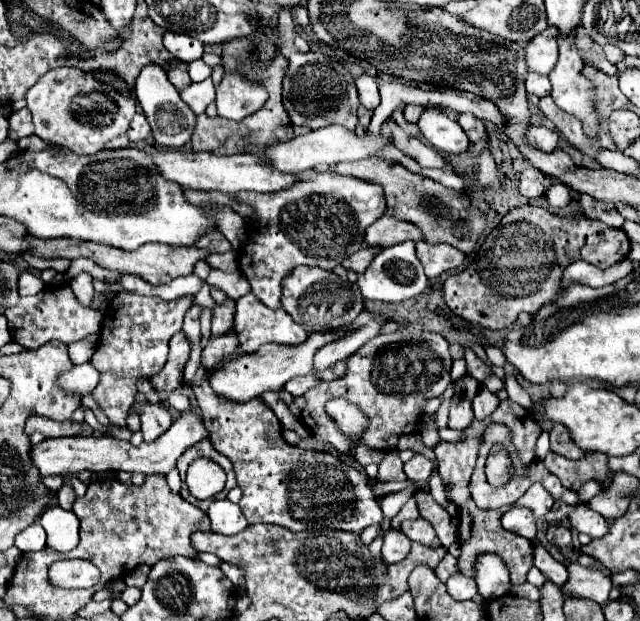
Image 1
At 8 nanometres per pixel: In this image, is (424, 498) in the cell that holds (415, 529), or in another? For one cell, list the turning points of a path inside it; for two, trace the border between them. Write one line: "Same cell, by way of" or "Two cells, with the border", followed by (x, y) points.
Two cells, with the border (421, 517), (424, 518), (424, 520), (430, 522), (430, 524), (434, 527), (434, 530), (436, 531), (438, 538), (443, 542), (443, 547)

